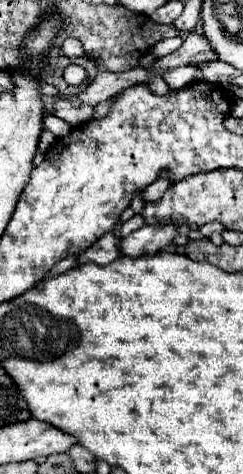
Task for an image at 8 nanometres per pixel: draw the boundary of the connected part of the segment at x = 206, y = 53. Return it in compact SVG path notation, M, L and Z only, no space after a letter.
M190 32L184 38L184 44L178 52L158 58L154 72L158 72L160 76L168 70L168 68L176 68L176 66L188 66L188 64L202 64L202 62L212 62L218 60L214 48L210 46L208 38L198 34L198 32Z

